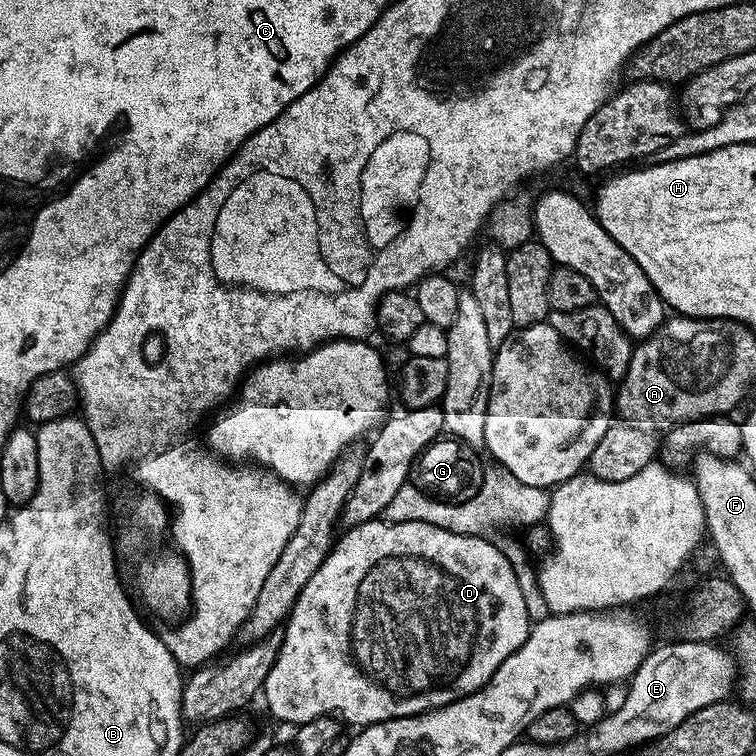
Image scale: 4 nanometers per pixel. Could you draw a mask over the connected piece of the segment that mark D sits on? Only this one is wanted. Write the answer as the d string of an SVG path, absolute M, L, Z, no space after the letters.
M383 518L360 524L356 528L348 528L345 533L344 537L341 535L333 543L328 557L324 559L322 566L318 566L314 578L306 582L283 625L280 653L262 689L262 700L268 703L274 719L292 724L291 726L299 726L316 718L335 714L341 721L349 720L355 726L367 726L429 712L474 694L496 673L498 666L502 666L502 662L506 662L506 658L510 658L510 654L514 654L514 650L518 650L522 642L526 642L530 631L526 598L522 598L522 590L518 586L518 578L511 562L495 543L491 544L491 539L454 534L426 522L390 524Z

